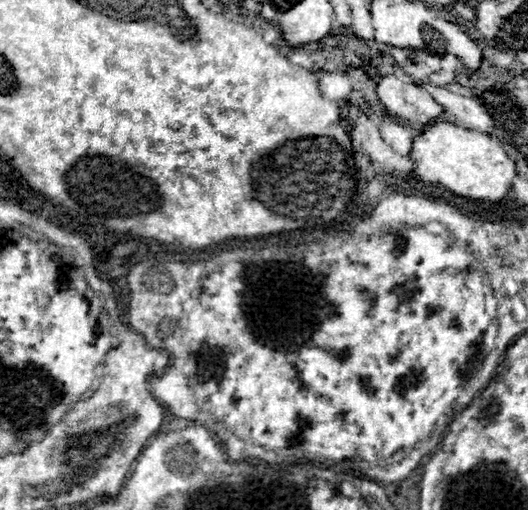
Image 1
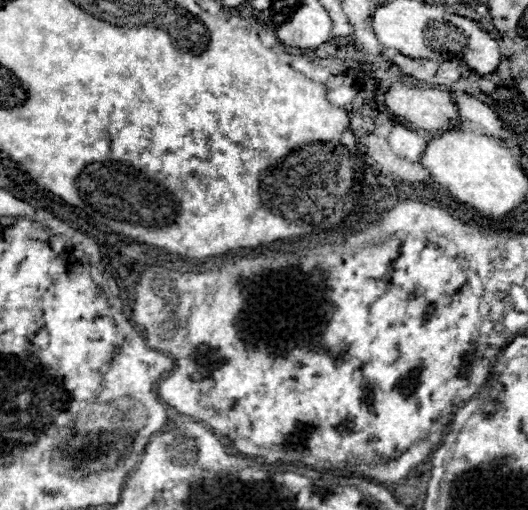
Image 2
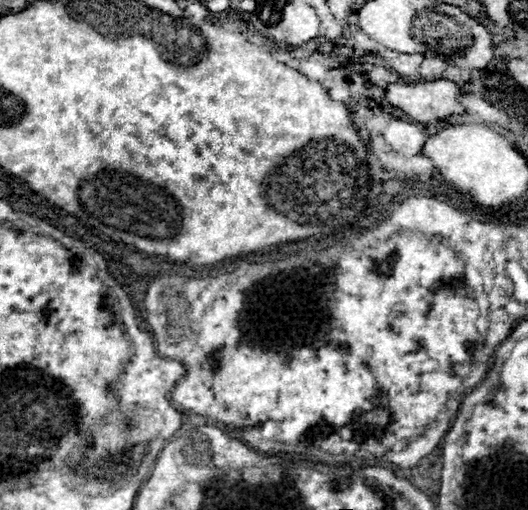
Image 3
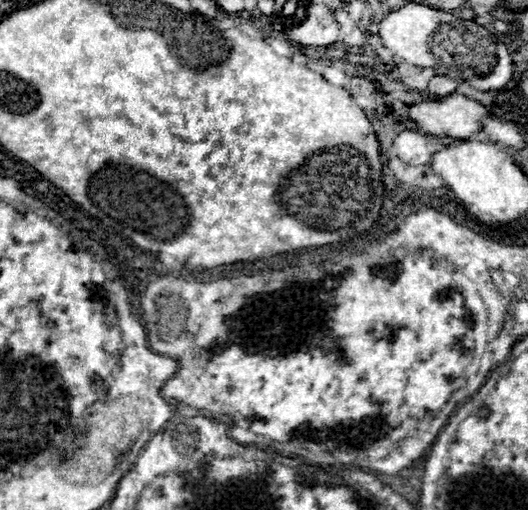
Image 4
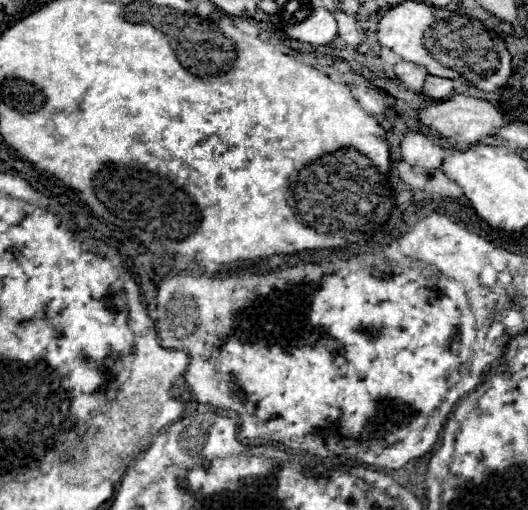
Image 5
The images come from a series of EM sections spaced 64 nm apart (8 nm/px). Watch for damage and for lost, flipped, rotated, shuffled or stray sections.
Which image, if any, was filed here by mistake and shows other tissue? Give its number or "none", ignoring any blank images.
none

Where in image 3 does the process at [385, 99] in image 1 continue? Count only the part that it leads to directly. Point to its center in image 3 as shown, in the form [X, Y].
[431, 101]

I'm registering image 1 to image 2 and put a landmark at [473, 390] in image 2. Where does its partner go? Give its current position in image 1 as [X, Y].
[470, 392]

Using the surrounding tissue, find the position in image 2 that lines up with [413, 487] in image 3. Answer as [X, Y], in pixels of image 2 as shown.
[399, 496]

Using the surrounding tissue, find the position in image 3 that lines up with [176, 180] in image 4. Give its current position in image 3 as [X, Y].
[175, 184]

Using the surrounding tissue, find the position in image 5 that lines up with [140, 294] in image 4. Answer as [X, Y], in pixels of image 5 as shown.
[147, 290]

